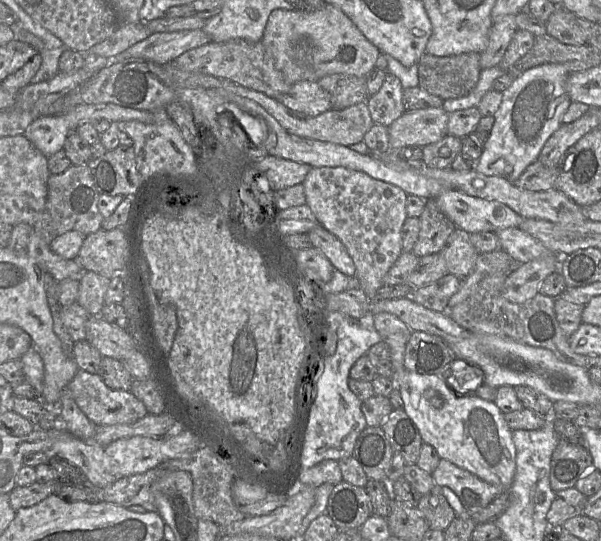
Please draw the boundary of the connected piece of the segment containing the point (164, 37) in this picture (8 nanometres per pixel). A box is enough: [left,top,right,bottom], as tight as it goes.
[108,29,210,65]

